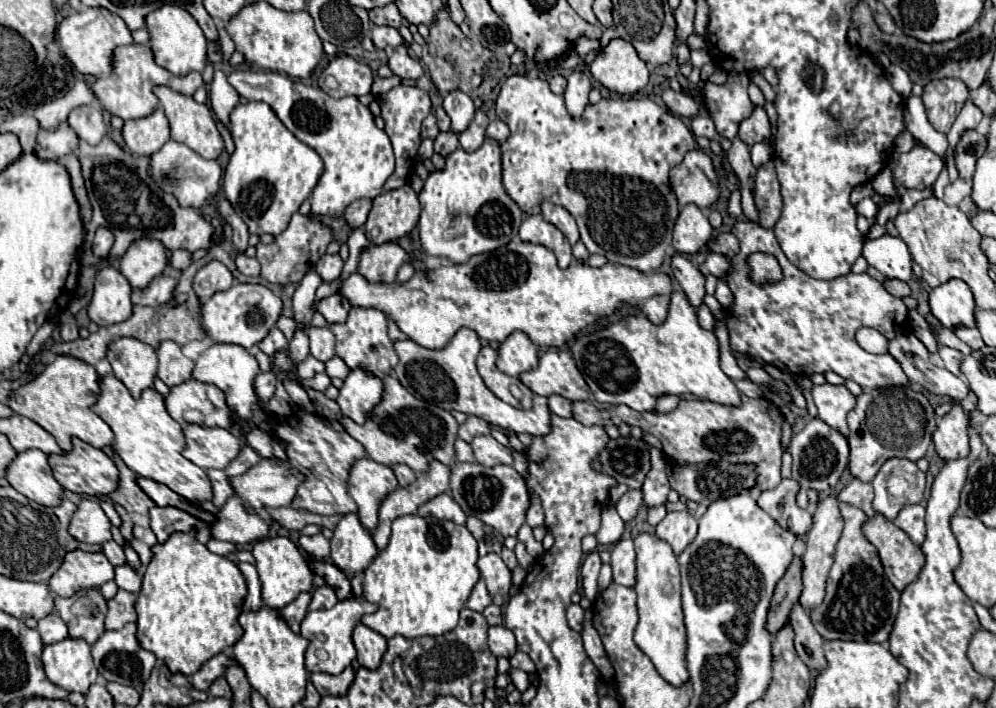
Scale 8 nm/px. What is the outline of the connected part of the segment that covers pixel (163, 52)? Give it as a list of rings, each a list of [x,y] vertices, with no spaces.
[[[164,5],[152,13],[146,15],[146,31],[150,35],[150,49],[154,53],[154,61],[168,69],[174,75],[186,75],[190,71],[202,71],[206,65],[206,47],[208,41],[204,39],[204,33],[200,31],[198,23],[176,5]]]

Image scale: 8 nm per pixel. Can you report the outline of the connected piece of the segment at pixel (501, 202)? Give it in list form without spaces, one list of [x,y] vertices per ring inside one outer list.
[[[486,137],[482,147],[474,153],[468,153],[464,149],[456,149],[446,157],[446,165],[440,171],[432,171],[426,179],[422,191],[418,193],[422,213],[418,221],[420,229],[420,241],[426,255],[448,259],[452,263],[464,263],[464,259],[470,259],[476,253],[488,253],[496,247],[502,247],[510,243],[518,235],[518,227],[522,223],[520,207],[512,197],[504,191],[502,179],[500,179],[500,145]]]

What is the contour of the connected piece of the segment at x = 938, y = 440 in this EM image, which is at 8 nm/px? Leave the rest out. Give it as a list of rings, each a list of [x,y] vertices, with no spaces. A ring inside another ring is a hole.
[[[958,405],[940,419],[938,429],[934,431],[934,447],[942,461],[954,461],[970,455],[968,419]]]

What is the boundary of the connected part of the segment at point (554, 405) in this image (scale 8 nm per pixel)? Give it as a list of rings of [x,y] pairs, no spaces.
[[[550,395],[548,397],[548,409],[550,409],[550,413],[554,413],[558,417],[570,417],[572,415],[568,399],[564,399],[560,395]]]

